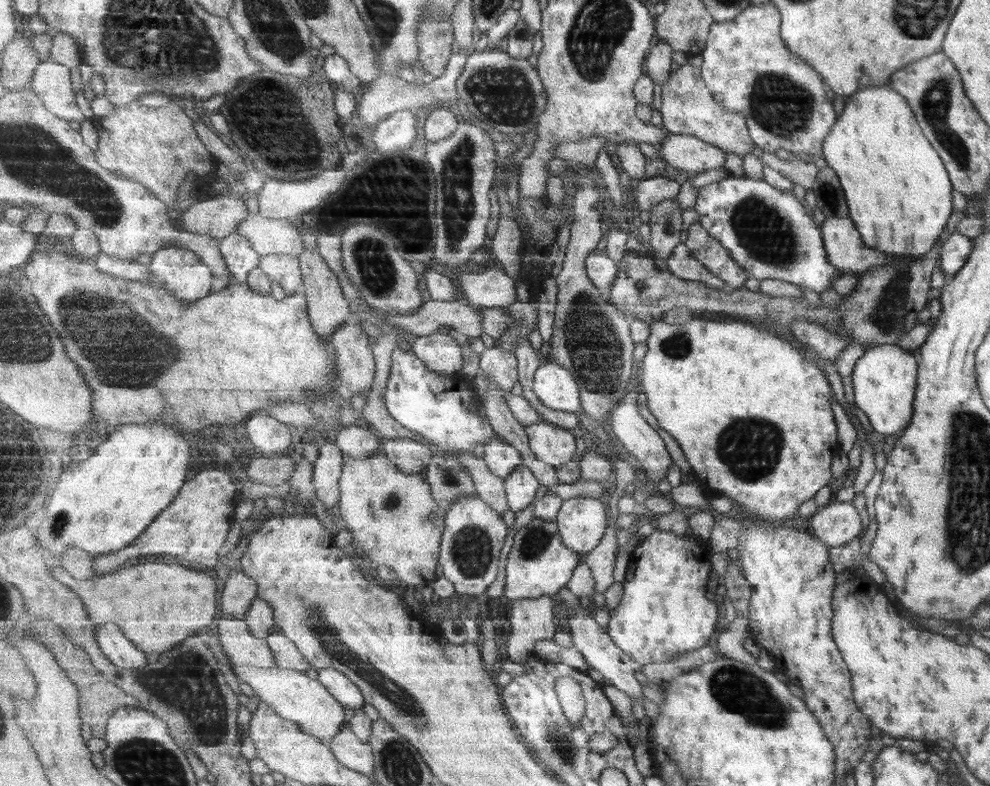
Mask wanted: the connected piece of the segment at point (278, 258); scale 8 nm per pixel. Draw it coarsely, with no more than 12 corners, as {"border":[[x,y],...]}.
{"border":[[262,257],[260,267],[286,294],[305,292],[300,260]]}

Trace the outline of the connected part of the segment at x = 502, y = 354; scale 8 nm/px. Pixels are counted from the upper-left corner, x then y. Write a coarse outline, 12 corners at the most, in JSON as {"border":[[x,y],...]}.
{"border":[[500,346],[479,354],[479,367],[509,392],[519,381],[518,356]]}

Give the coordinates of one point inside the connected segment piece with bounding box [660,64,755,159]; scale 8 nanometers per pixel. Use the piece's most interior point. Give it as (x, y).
(688, 107)

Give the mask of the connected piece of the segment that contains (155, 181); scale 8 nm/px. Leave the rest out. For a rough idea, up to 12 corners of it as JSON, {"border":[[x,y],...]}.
{"border":[[139,102],[99,118],[102,168],[166,203],[219,160],[191,114]]}

